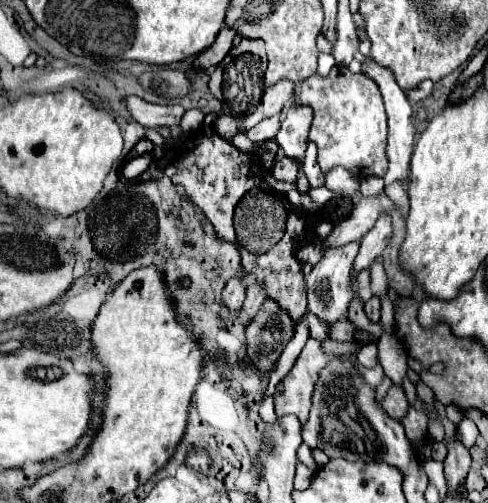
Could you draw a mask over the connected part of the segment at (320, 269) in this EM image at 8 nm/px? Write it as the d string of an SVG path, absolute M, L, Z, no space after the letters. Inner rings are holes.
M349 243L339 247L335 253L325 253L321 261L311 269L309 275L305 275L305 287L307 287L307 299L309 299L309 311L317 317L325 319L327 323L335 323L345 317L345 309L349 301L353 299L353 291L349 287L351 267L353 259L359 251L359 243Z

